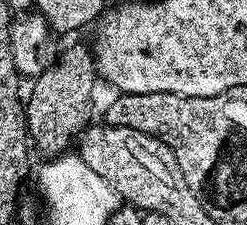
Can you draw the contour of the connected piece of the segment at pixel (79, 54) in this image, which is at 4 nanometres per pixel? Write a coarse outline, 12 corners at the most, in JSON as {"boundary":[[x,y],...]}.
{"boundary":[[69,45],[32,82],[25,128],[61,155],[90,124],[97,62]]}

